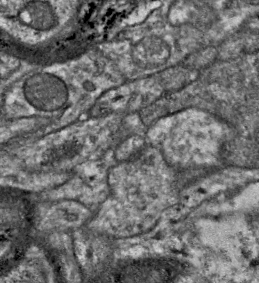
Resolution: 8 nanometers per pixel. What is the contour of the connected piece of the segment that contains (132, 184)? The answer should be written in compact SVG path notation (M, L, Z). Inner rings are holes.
M146 145L136 156L119 162L108 172L110 194L85 224L93 233L110 238L126 238L152 229L165 209L178 203L178 171L170 166L163 153Z

